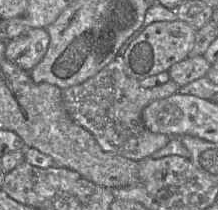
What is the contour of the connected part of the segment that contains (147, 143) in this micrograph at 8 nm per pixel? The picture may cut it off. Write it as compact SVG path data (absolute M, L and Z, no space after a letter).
M118 54L86 81L62 90L62 99L69 116L87 129L104 151L138 162L166 146L171 138L146 128L142 120L143 109L155 100L177 93L179 86L169 80L159 86L142 87L139 80L127 75L123 55Z

